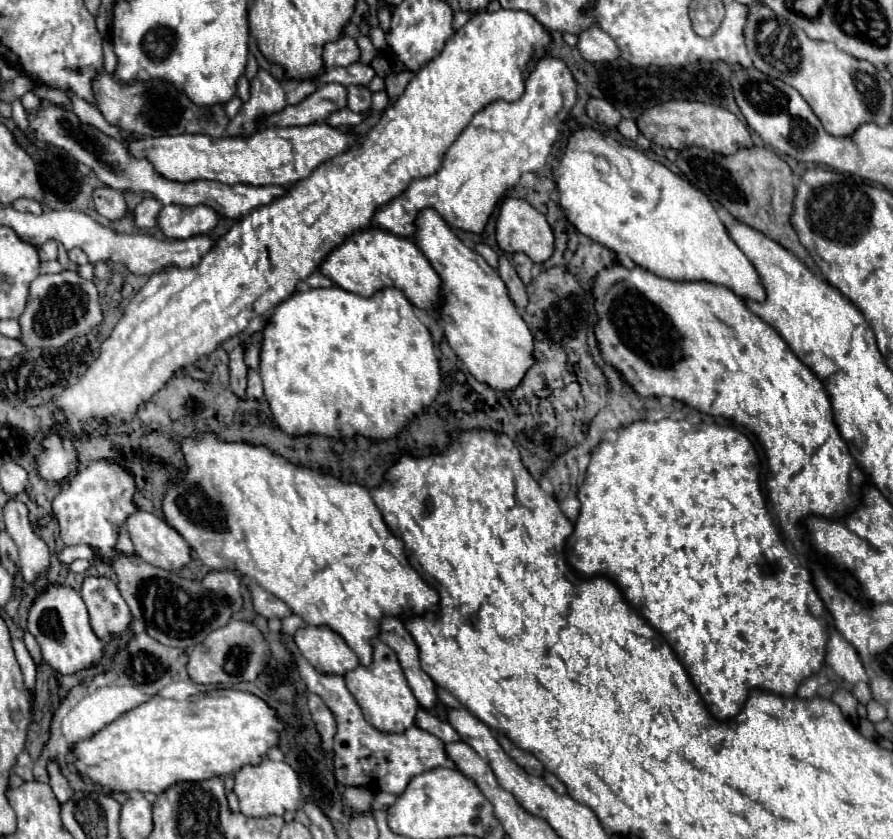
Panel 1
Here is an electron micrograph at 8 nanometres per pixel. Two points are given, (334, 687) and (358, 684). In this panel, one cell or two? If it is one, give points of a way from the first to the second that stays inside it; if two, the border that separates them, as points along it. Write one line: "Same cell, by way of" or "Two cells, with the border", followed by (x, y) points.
Two cells, with the border (343, 676), (346, 687), (348, 687), (362, 710), (364, 719), (372, 727), (384, 733), (402, 734), (410, 727), (415, 726)

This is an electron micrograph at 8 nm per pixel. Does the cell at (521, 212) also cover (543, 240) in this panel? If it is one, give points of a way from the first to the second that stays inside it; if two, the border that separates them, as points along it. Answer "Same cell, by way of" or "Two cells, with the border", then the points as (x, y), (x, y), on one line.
Same cell, by way of (543, 232)

